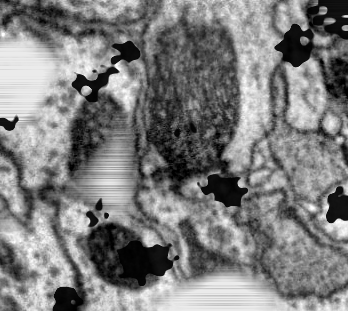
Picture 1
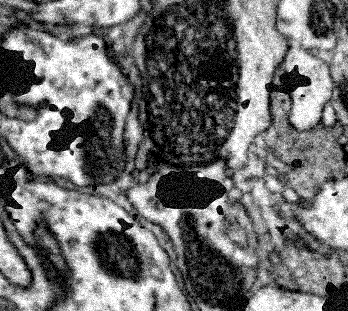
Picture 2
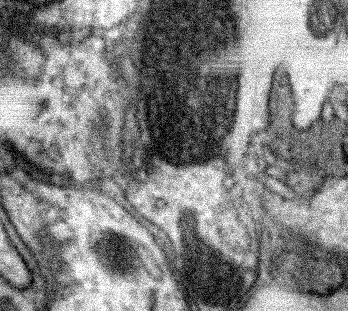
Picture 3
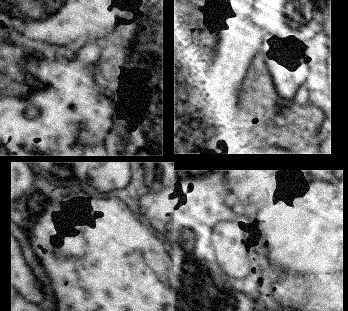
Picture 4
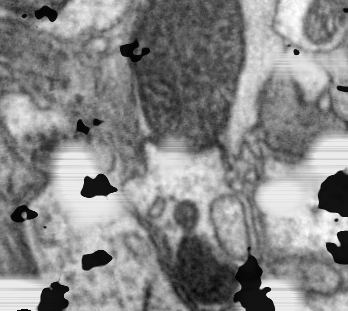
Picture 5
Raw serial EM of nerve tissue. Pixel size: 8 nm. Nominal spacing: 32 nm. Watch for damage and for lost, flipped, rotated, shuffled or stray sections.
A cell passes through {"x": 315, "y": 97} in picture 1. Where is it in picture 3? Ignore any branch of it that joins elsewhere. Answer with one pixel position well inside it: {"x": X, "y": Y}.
{"x": 312, "y": 81}

